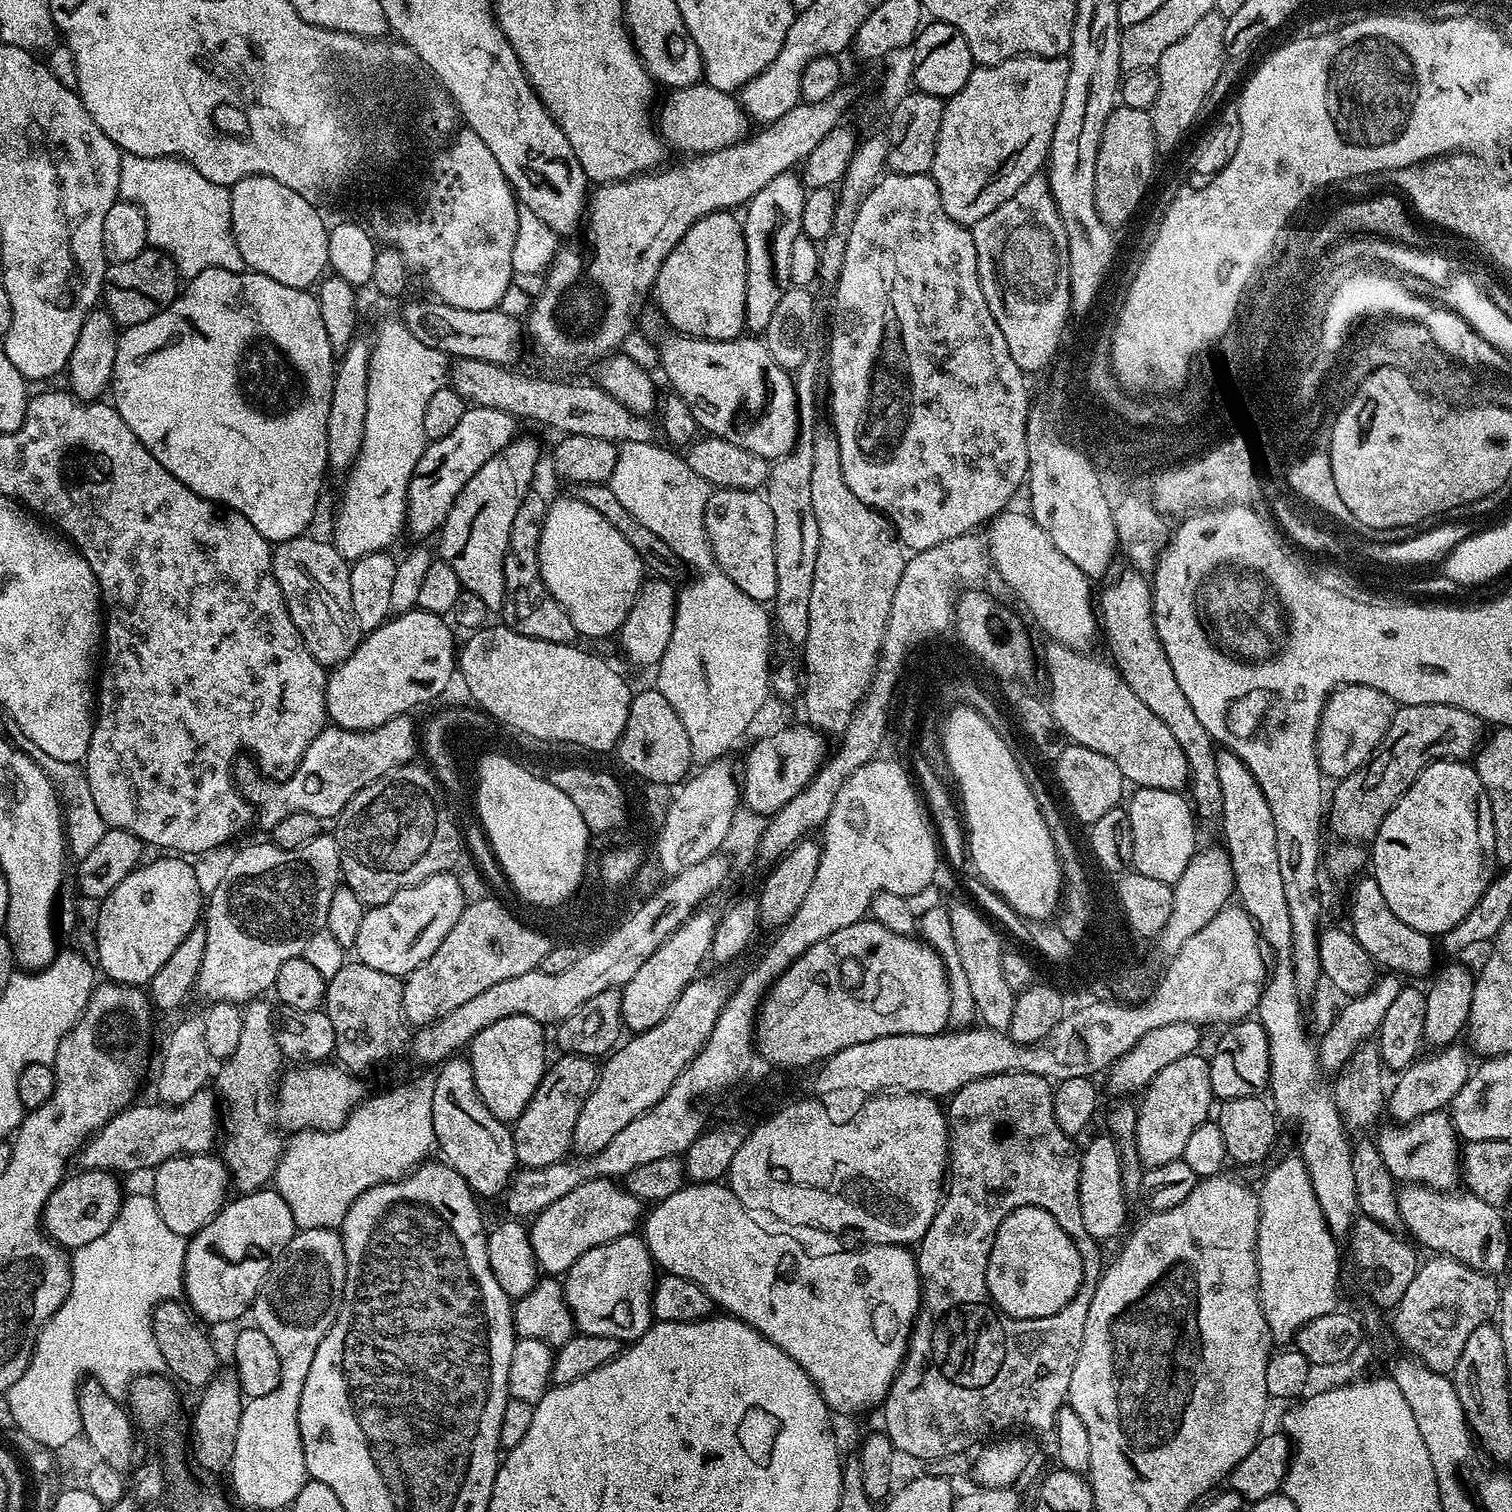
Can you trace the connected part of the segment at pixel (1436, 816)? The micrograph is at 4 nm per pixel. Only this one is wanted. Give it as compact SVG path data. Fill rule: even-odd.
M1436 760L1433 764L1427 764L1418 774L1416 781L1408 787L1406 794L1402 794L1400 801L1388 811L1382 826L1370 842L1370 874L1378 882L1378 890L1382 890L1382 898L1386 898L1386 906L1390 906L1392 913L1402 918L1406 926L1414 926L1414 930L1433 938L1443 937L1445 932L1456 928L1458 922L1462 922L1462 918L1470 914L1470 910L1474 910L1474 906L1480 901L1481 894L1488 889L1488 884L1493 880L1492 867L1497 867L1497 864L1494 846L1494 818L1490 810L1490 798L1478 778L1475 767L1463 760Z

